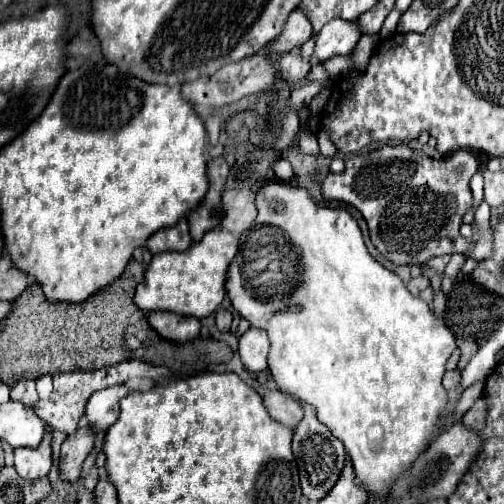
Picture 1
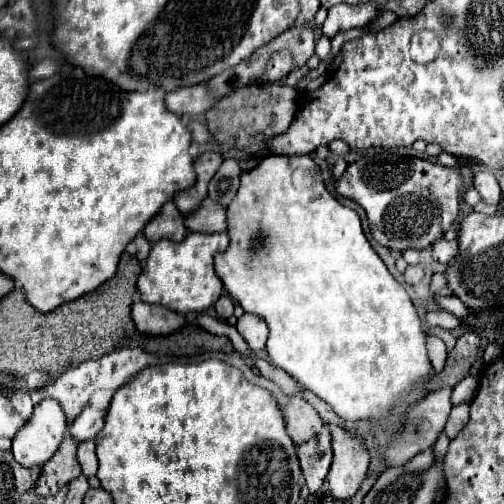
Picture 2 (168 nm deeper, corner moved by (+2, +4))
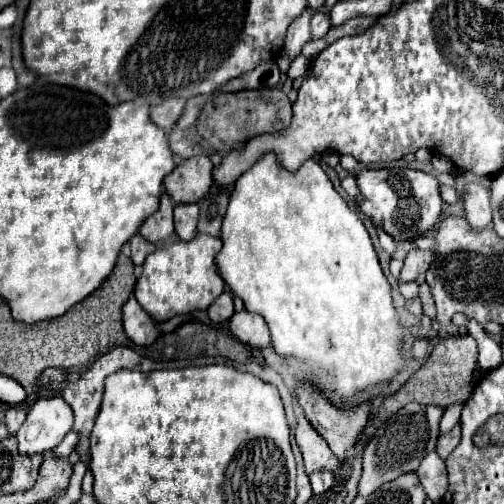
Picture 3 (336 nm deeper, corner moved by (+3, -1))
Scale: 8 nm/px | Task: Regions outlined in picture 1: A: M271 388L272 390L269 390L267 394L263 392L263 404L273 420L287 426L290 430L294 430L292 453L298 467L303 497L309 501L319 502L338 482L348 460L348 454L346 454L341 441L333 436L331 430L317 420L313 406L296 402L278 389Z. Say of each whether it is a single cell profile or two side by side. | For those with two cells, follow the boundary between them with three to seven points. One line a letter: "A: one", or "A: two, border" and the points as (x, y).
A: two, border (302, 403), (302, 418), (294, 429)

